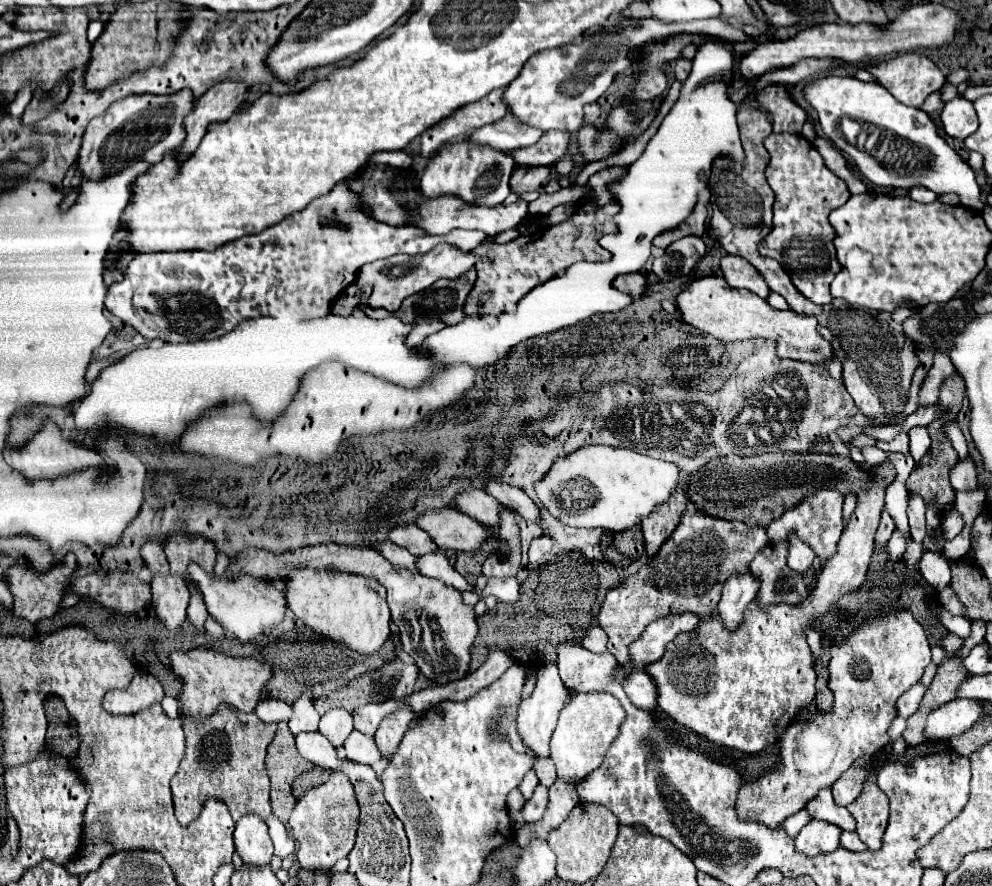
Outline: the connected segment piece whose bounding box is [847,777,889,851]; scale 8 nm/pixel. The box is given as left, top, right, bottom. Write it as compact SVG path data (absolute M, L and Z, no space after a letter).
M867 779L857 801L847 805L849 813L857 821L857 835L871 849L881 847L881 837L889 825L889 801L885 793L877 787L875 779Z

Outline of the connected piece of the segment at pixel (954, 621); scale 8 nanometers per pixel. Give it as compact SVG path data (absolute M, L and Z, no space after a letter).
M941 609L939 613L941 613L941 617L943 617L941 623L943 623L951 633L959 635L961 639L967 639L967 637L971 635L971 623L969 623L965 617L955 617L955 615L947 613L945 609Z

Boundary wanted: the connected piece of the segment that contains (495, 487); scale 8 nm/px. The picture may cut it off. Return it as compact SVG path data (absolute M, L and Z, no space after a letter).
M489 481L487 489L485 489L489 495L493 495L497 501L501 501L505 507L517 511L521 517L525 517L527 521L531 523L541 523L541 513L539 513L539 507L527 497L525 491L517 489L517 487L511 487L511 485L505 485L501 481Z

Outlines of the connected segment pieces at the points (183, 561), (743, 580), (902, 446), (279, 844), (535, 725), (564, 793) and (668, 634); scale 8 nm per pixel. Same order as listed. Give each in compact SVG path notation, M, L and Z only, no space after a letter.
M173 535L169 545L165 545L165 555L169 561L169 573L183 577L189 581L187 575L187 565L195 563L201 569L205 569L209 575L213 575L215 561L217 561L217 551L211 545L211 541L197 537L197 539L187 539L183 535Z
M751 573L733 575L725 581L717 611L723 625L727 625L729 631L741 627L745 609L755 599L755 595L757 595L757 579Z
M907 433L897 435L893 441L877 441L877 447L883 451L901 451L901 453L909 453L909 437Z
M269 817L267 825L269 825L269 835L271 835L271 839L273 839L273 845L275 845L275 855L277 855L279 859L289 857L289 855L295 851L295 841L293 841L293 837L287 833L285 825L283 825L277 817Z
M547 663L541 665L539 673L537 673L535 691L527 699L523 699L523 703L519 705L519 713L517 713L517 733L521 735L523 743L537 757L549 757L549 739L551 739L551 733L553 733L553 729L557 725L557 717L559 717L559 713L565 707L569 697L571 697L571 691L559 679L557 665L547 665Z
M555 781L549 787L549 805L545 809L543 819L539 819L537 823L525 823L519 831L515 841L525 847L529 845L531 837L541 837L543 841L547 841L549 833L553 829L557 829L557 825L561 825L567 817L567 813L579 803L575 785L571 783L563 783L563 781Z
M691 613L669 615L665 619L653 621L653 625L649 625L645 629L645 633L629 647L631 667L617 665L615 673L619 673L619 677L625 679L633 671L645 671L647 665L651 665L663 657L667 643L671 643L681 631L693 631L697 623L699 623L699 617L691 615Z

